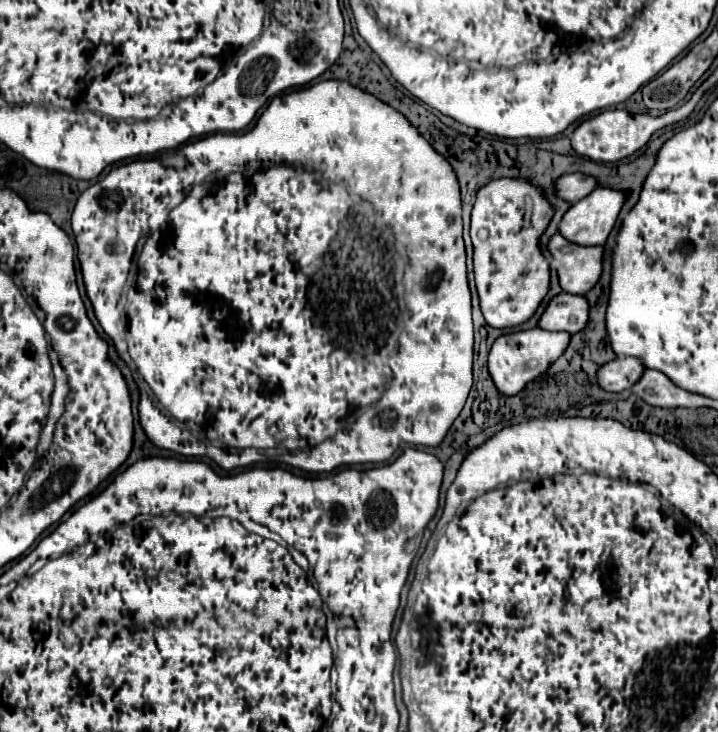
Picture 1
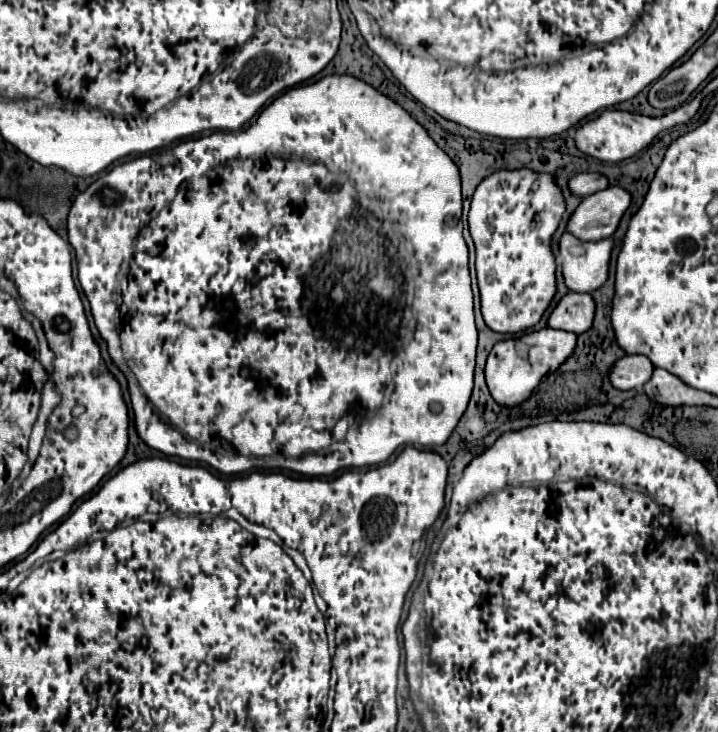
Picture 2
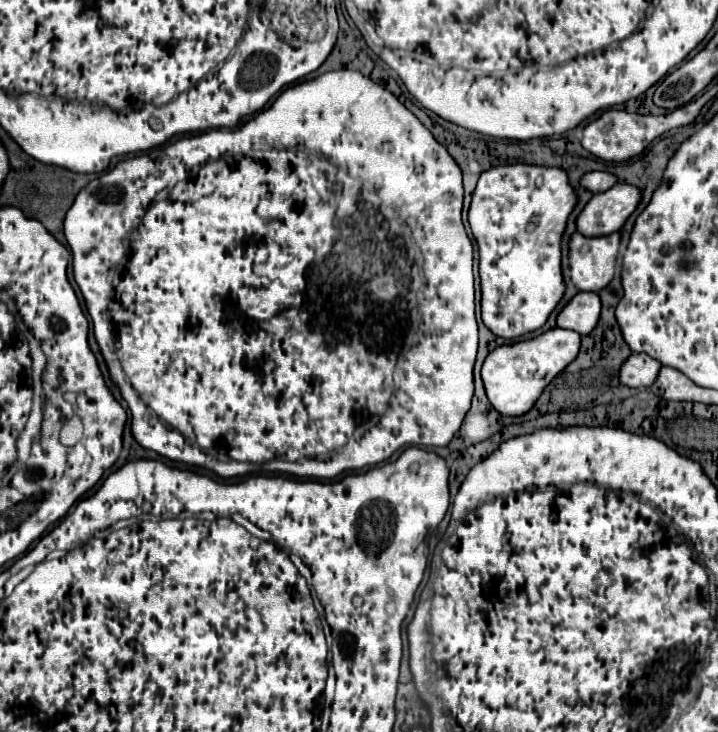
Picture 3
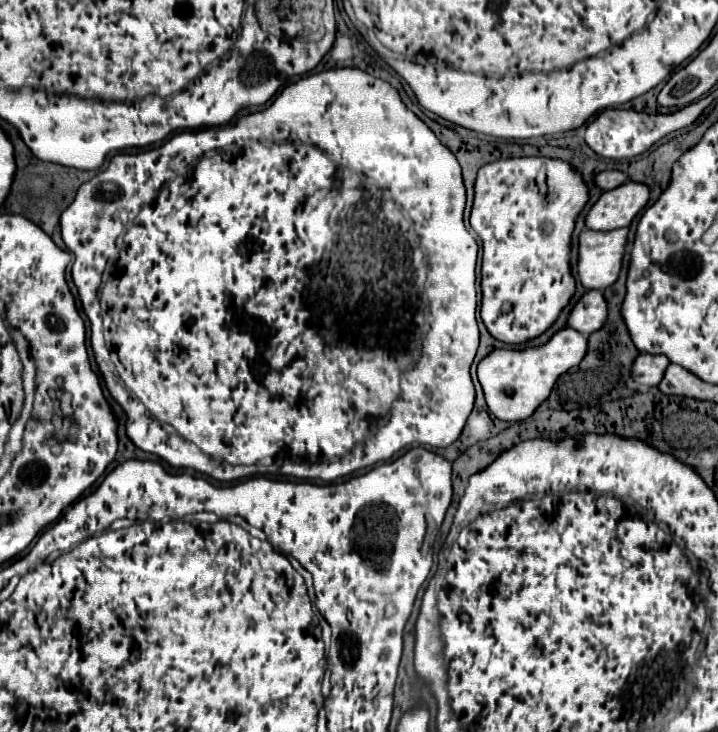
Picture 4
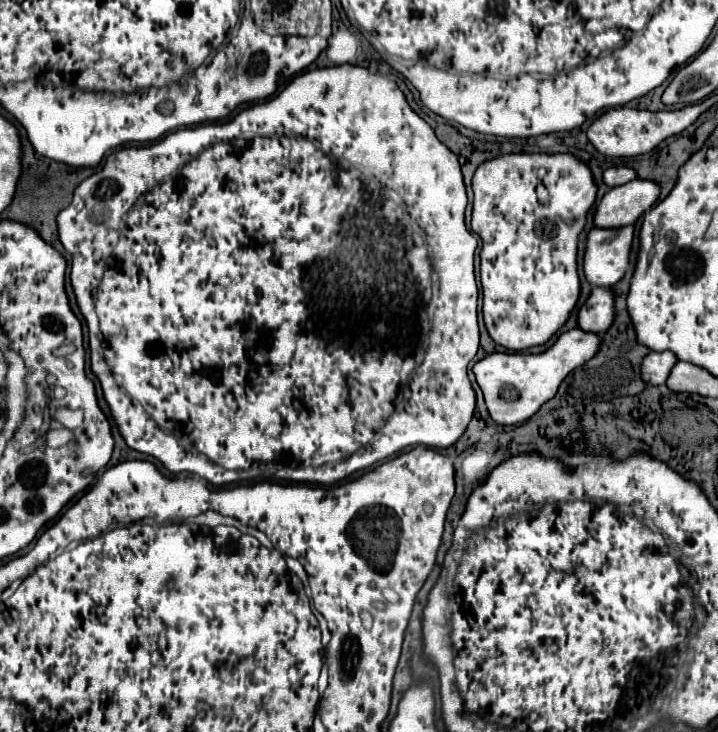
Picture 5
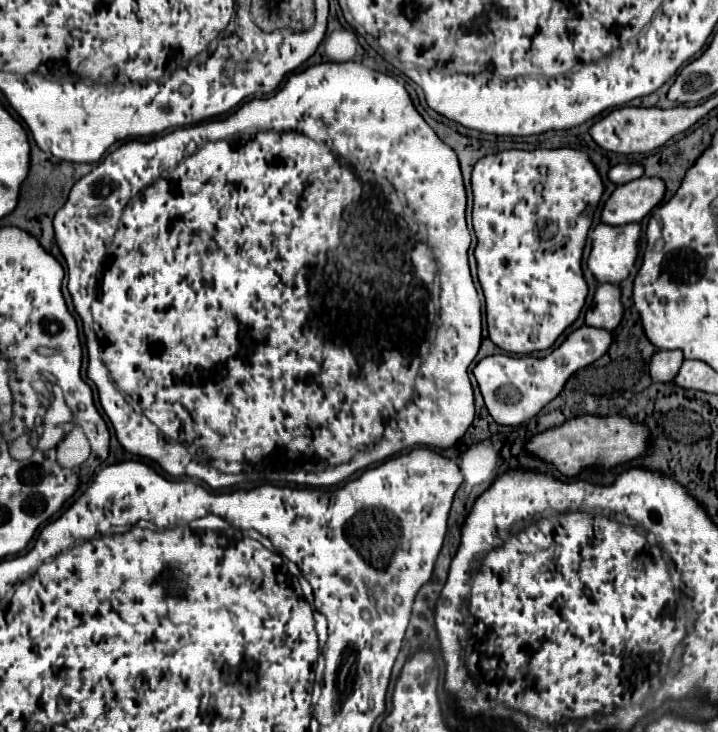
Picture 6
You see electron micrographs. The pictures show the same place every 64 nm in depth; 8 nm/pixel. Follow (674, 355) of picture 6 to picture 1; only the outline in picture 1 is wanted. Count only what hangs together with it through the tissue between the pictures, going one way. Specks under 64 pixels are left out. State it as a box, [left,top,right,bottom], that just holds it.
[600,356,646,392]

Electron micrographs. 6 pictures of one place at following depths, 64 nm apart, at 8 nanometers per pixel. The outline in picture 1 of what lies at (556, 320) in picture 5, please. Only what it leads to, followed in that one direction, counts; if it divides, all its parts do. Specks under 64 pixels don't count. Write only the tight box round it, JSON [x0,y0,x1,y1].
[470,178,554,328]

